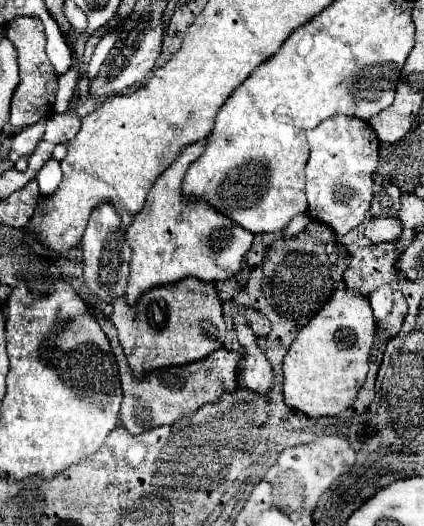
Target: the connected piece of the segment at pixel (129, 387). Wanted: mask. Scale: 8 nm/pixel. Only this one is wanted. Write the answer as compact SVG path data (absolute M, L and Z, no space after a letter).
M94 306L94 314L96 314L96 320L100 322L104 334L108 336L108 340L112 344L112 352L114 352L116 362L118 362L118 372L120 372L120 382L122 382L122 404L120 404L118 418L130 434L140 434L140 432L154 428L154 426L174 424L174 420L190 416L200 406L204 406L208 402L216 402L224 392L234 390L240 354L228 352L224 348L212 352L210 356L206 356L202 360L196 360L196 362L190 362L190 364L184 364L184 366L160 368L160 370L154 370L154 372L148 372L142 378L132 376L132 370L130 370L126 356L122 352L122 346L118 342L114 324L96 306Z

